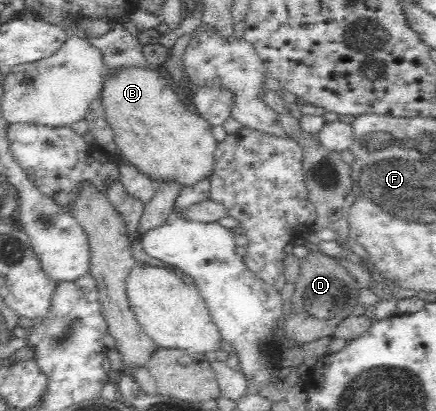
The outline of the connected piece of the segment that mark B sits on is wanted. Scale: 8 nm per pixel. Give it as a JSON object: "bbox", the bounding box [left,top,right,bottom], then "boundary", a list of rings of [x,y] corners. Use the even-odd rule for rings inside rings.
{"bbox":[100,65,218,186],"boundary":[[[123,65],[123,68],[104,68],[100,103],[103,105],[106,121],[114,134],[116,150],[126,158],[135,170],[148,175],[153,181],[177,179],[183,186],[193,186],[209,178],[215,168],[215,150],[218,141],[211,133],[211,123],[197,113],[188,102],[182,100],[163,73],[143,65]]]}

